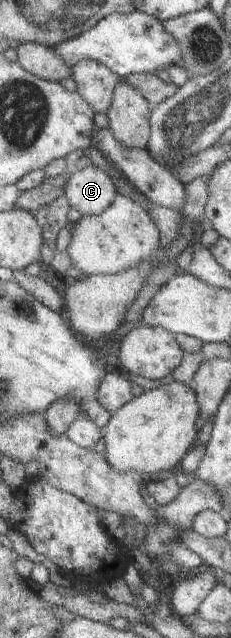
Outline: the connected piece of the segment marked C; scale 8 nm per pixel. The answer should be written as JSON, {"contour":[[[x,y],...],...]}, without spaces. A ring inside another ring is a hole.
{"contour":[[[92,164],[72,173],[66,189],[71,207],[82,216],[102,213],[116,195],[108,175]]]}

